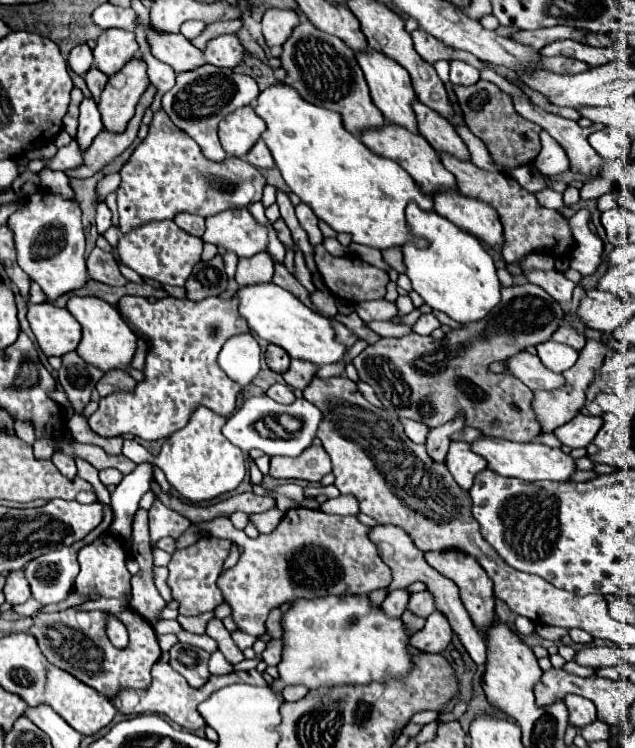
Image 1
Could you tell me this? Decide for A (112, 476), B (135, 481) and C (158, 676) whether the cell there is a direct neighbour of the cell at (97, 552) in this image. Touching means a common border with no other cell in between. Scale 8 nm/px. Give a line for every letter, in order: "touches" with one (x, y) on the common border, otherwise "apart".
A: apart
B: touches (116, 536)
C: apart

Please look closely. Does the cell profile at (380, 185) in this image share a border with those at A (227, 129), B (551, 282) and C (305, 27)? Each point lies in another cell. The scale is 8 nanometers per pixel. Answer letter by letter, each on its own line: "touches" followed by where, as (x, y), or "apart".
A: touches (262, 119)
B: apart
C: touches (320, 107)

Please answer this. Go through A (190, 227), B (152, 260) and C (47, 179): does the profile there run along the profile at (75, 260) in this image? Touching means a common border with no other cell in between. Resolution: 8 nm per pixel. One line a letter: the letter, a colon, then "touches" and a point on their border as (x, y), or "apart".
A: apart
B: apart
C: touches (56, 194)

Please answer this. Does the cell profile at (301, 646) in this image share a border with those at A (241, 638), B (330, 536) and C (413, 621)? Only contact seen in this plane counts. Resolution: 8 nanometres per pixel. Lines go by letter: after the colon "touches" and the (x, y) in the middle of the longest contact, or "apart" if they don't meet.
A: apart
B: touches (330, 595)
C: touches (405, 626)

